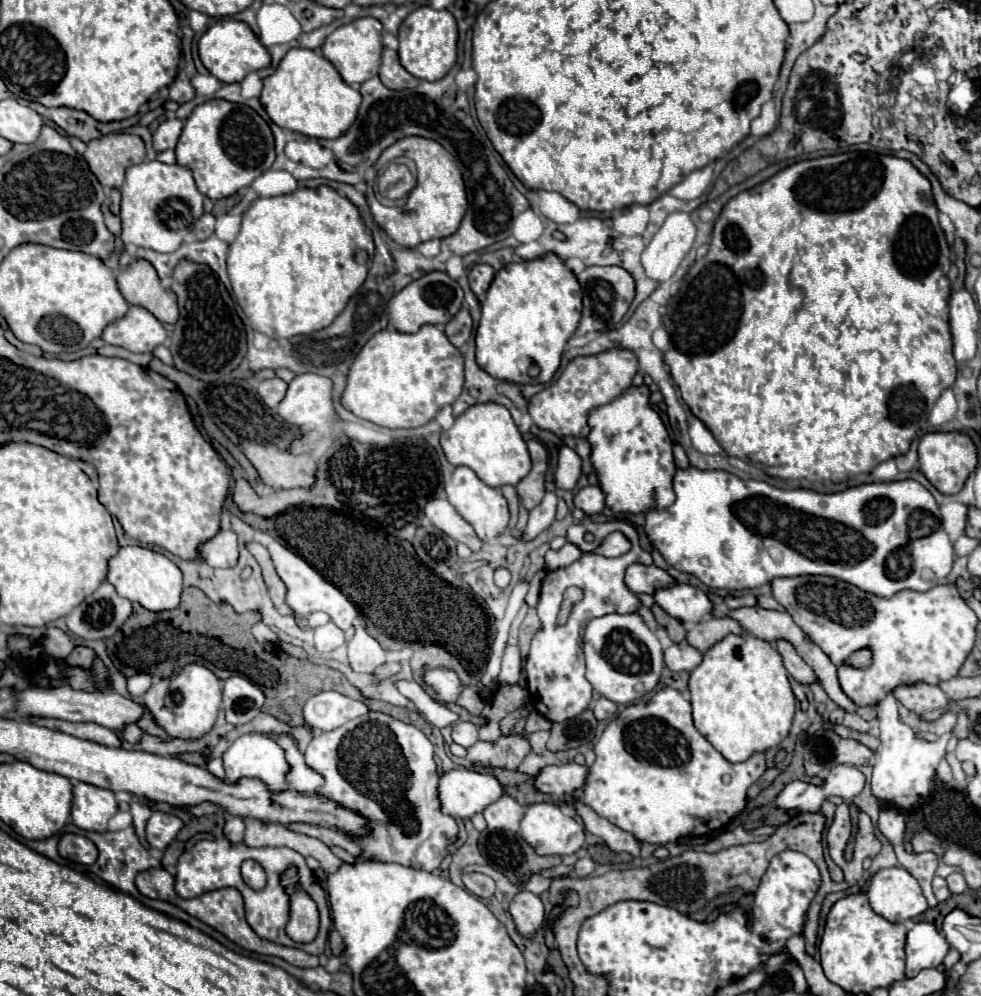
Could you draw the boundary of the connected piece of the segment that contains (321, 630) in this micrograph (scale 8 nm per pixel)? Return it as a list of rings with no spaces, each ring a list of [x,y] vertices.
[[[333,621],[315,629],[315,647],[317,651],[333,651],[345,643],[345,631],[339,629]]]

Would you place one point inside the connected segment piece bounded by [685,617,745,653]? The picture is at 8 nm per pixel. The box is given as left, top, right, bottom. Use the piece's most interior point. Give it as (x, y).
(702, 635)

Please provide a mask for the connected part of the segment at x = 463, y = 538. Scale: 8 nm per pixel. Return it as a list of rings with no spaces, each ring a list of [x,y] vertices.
[[[431,499],[425,505],[425,515],[437,529],[447,533],[455,541],[467,543],[473,551],[483,545],[481,539],[475,535],[473,527],[455,511],[455,507],[447,499]]]

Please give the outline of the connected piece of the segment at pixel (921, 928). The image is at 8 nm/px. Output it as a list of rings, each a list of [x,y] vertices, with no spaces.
[[[927,921],[915,923],[907,931],[907,943],[905,943],[905,955],[907,955],[907,967],[905,975],[915,977],[915,973],[929,969],[929,967],[941,967],[945,955],[949,953],[947,939],[939,933],[939,929]]]

